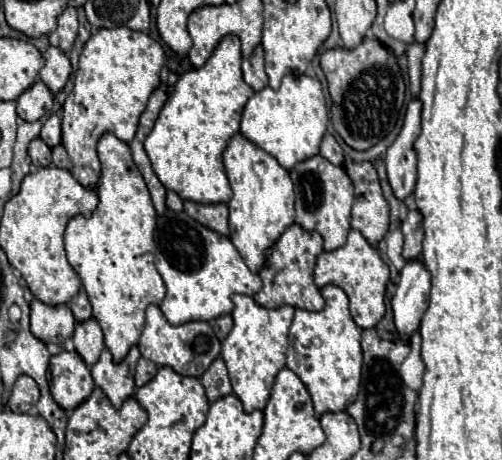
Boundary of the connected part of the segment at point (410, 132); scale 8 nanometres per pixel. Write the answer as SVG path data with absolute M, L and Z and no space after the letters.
M411 101L405 113L405 123L393 145L387 149L385 165L391 189L399 201L405 201L415 189L415 153L411 153L411 145L419 135L419 117L421 105L419 101Z

